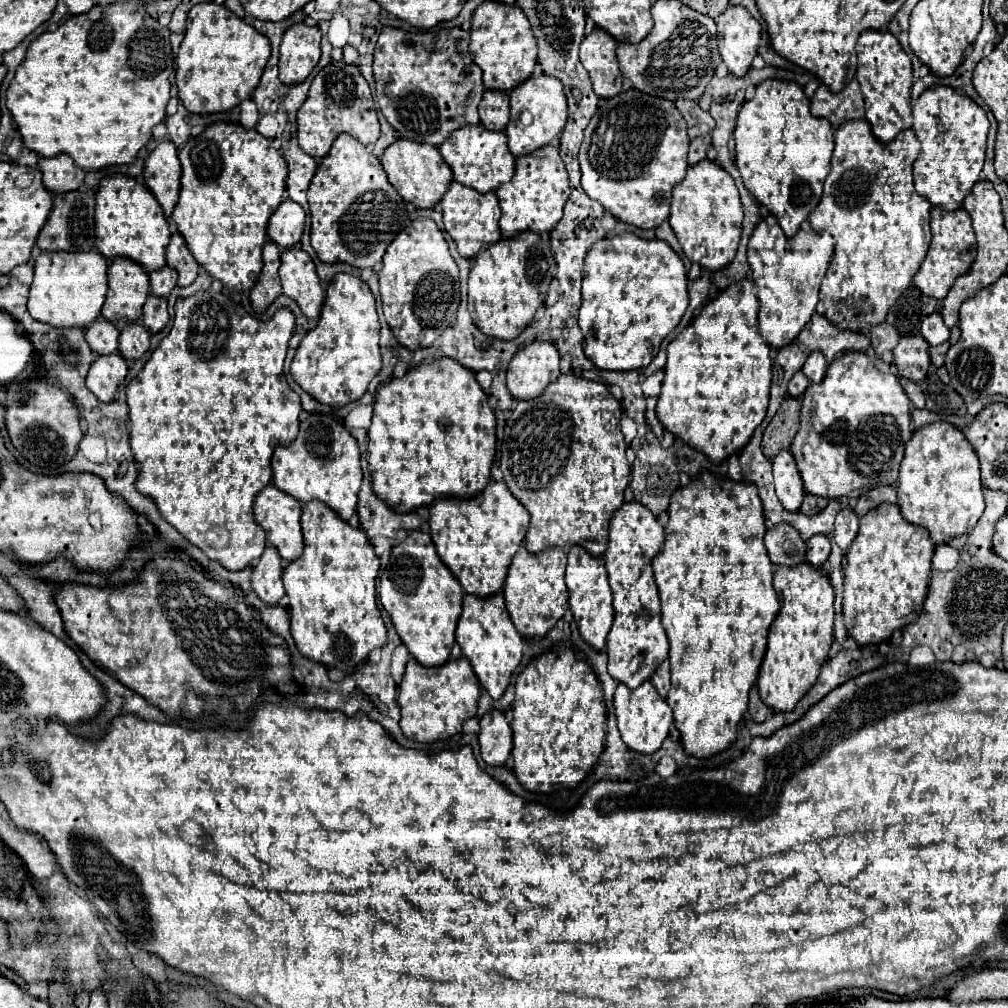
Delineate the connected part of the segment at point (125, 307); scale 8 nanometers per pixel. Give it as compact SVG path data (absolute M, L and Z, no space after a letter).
M114 258L108 268L108 296L102 316L118 326L138 320L148 294L148 272L134 260Z

